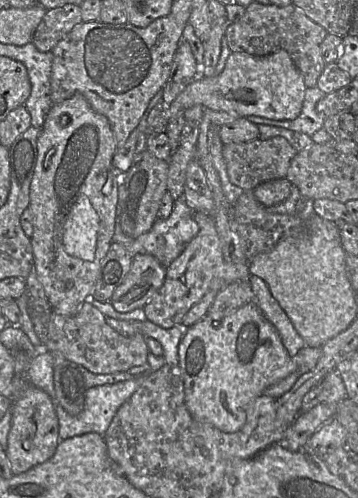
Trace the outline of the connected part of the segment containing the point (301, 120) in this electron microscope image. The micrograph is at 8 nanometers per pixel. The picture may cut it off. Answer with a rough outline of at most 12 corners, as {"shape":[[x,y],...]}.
{"shape":[[307,88],[301,113],[294,120],[259,116],[244,118],[256,125],[280,127],[312,136],[326,119],[316,110],[325,93]]}

